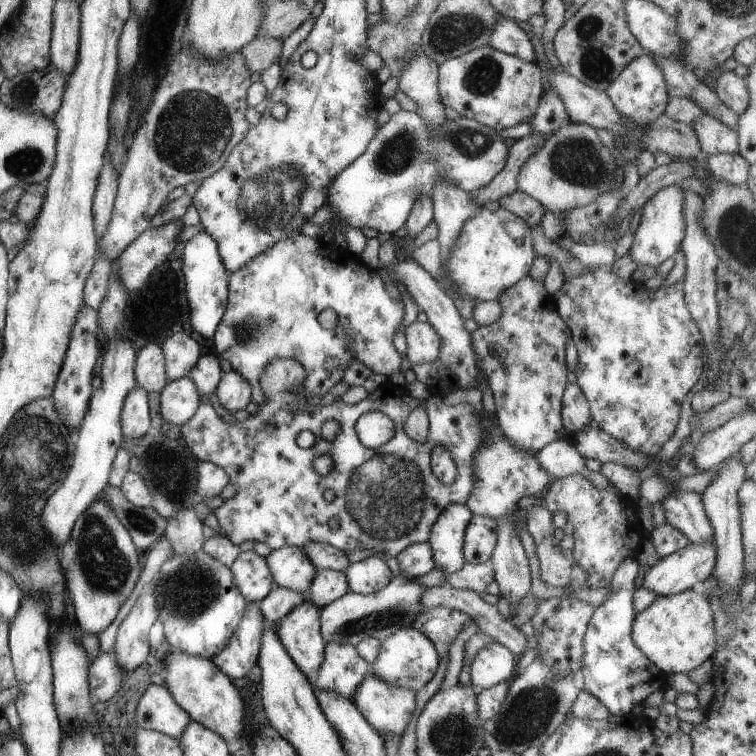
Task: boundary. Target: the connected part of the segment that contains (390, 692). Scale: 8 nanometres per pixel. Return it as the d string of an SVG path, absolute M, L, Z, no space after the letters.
M372 672L362 679L357 690L354 691L352 699L356 708L364 715L364 718L381 735L398 735L402 737L410 718L412 718L414 708L416 708L414 689L390 684Z

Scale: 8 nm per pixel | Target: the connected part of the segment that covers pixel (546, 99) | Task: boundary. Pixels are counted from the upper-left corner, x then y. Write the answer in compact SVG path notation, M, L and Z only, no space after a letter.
M550 87L540 97L537 113L529 120L532 125L530 134L539 132L544 137L550 137L568 119L569 114L562 97Z

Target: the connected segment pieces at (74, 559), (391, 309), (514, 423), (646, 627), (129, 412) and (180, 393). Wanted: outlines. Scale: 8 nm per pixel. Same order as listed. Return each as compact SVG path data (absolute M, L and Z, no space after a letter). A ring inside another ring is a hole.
M102 494L76 519L59 561L75 608L76 623L83 632L99 635L116 618L142 571L139 554L129 532Z
M296 233L292 236L280 239L277 243L270 245L264 252L258 253L253 259L250 259L246 264L243 264L238 270L229 274L228 283L228 298L227 307L222 317L222 320L218 323L215 333L213 334L213 344L216 348L216 352L230 362L232 369L238 371L251 386L251 400L255 404L261 405L264 401L264 395L259 383L259 377L265 371L271 360L274 359L294 359L297 360L304 368L306 378L300 387L297 387L296 391L292 393L298 393L302 395L305 402L307 398L314 396L323 396L326 392L330 392L333 386L336 386L338 382L342 381L345 370L348 368L350 362L353 359L359 360L372 370L373 374L384 374L390 376L396 370L403 369L406 365L406 359L404 359L394 347L392 340L394 340L394 334L396 329L400 326L400 322L404 316L404 303L397 302L392 299L390 294L386 291L385 284L382 281L382 277L375 274L371 267L364 263L360 258L350 254L350 251L346 249L341 243L339 244L326 244L321 239L311 238L302 233ZM326 308L332 308L338 314L338 324L332 330L325 330L318 323L318 315L322 310Z
M530 275L523 276L516 284L503 290L496 301L503 307L502 316L494 324L480 325L471 332L471 346L477 365L485 373L487 384L492 389L495 417L504 436L517 447L535 455L552 441L564 438L561 400L569 384L566 381L566 344L571 337L571 329L559 315L554 296L546 291L543 283L535 281Z
M693 588L675 595L658 596L642 612L635 614L632 623L634 644L669 677L680 672L689 673L717 650L717 632L713 608L706 594L697 593Z
M137 384L130 391L130 394L128 394L128 396L125 398L121 410L121 431L123 434L122 447L126 449L126 446L124 446L124 441L142 438L146 433L152 430L152 426L150 425L150 406L148 405L148 392Z
M188 377L170 380L160 393L161 415L165 424L184 424L196 412L201 401L198 388Z

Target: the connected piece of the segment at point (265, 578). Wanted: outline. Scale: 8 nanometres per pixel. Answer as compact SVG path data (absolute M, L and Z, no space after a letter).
M254 550L241 552L229 567L248 603L260 602L275 585L266 559Z

